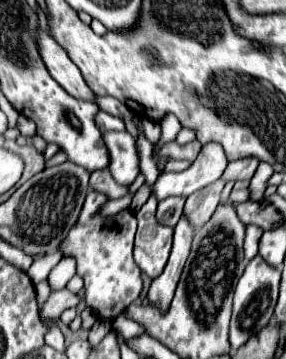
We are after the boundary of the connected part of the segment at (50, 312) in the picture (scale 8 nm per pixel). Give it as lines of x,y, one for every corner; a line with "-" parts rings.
61,289
61,291
53,291
47,299
47,303
43,305
43,311
41,315
43,317
49,317
53,321
59,321
59,315
65,311
65,309
77,309
79,305
79,295
71,293
69,289

